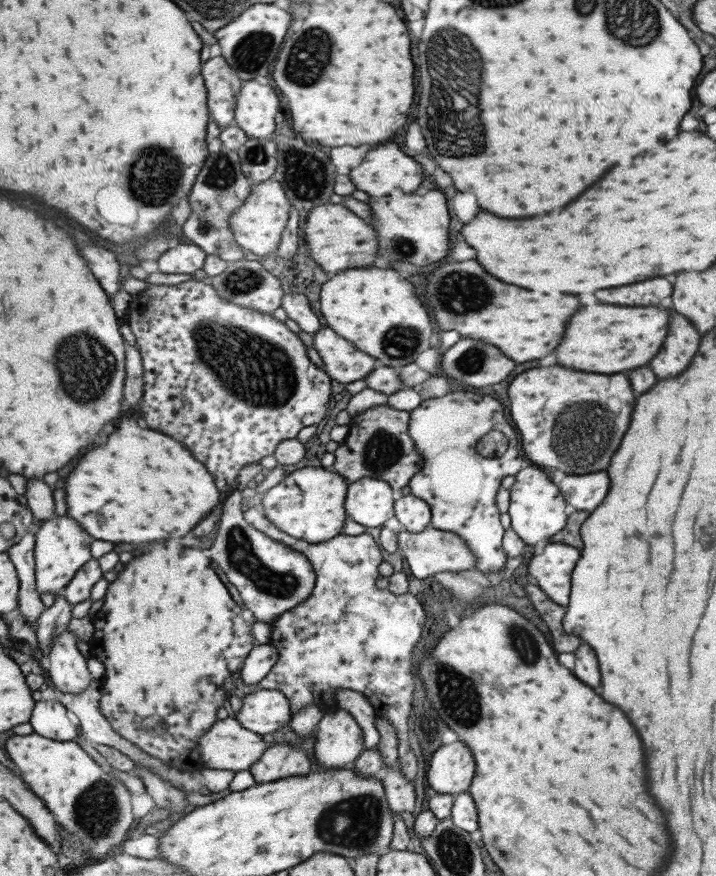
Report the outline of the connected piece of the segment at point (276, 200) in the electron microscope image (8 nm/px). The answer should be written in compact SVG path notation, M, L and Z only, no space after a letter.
M272 177L257 184L252 183L245 202L228 216L228 226L233 240L245 252L249 251L259 256L275 253L290 208L283 189Z

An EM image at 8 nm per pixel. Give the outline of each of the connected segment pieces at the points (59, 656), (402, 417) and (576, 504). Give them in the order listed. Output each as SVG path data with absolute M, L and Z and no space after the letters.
M71 629L56 636L48 651L46 669L56 689L67 694L81 694L94 681L88 659L79 652Z
M380 405L351 418L347 437L332 452L334 462L329 470L341 475L348 483L365 477L381 479L397 494L422 464L422 456L407 433L409 415L409 412Z
M604 470L585 475L565 475L558 484L570 511L591 512L604 501L609 479Z

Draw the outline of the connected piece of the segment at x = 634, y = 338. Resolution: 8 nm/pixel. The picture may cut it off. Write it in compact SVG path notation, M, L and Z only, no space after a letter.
M593 304L581 306L569 324L565 324L565 332L553 350L555 364L581 370L581 372L599 372L599 374L615 374L621 370L631 370L637 366L645 366L651 356L657 354L657 348L663 342L663 334L667 330L667 310L665 308L627 308L627 306L611 306L611 304Z

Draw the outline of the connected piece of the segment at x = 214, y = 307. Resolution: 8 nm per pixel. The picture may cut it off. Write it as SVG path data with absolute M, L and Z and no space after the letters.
M189 279L177 285L152 285L147 284L147 290L135 294L133 298L137 308L127 311L130 327L137 339L136 346L141 351L144 362L145 396L143 406L140 410L143 413L148 429L164 433L172 437L192 453L201 464L205 465L208 473L213 477L215 486L222 498L229 496L237 486L237 472L246 464L257 463L263 456L273 454L283 440L293 440L299 430L311 425L316 425L327 413L328 403L332 401L330 394L330 379L325 372L321 371L315 364L309 361L305 353L305 345L294 332L289 331L281 321L271 317L270 313L263 313L257 310L245 308L239 304L227 302L217 296L215 289L209 282L203 280Z

